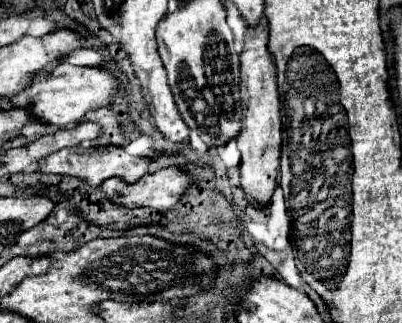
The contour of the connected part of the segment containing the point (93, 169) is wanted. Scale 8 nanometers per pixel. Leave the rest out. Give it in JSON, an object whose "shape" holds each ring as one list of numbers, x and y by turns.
{"shape":[[106,146,106,148,94,148,94,150,82,150,82,148,66,148,58,150,54,154,48,154,38,162,38,170,44,174,60,174,60,176,74,176,80,180,86,180,88,186,100,186,108,178,120,178,128,184,142,178,146,172,150,172,152,160,134,158,120,146]]}

